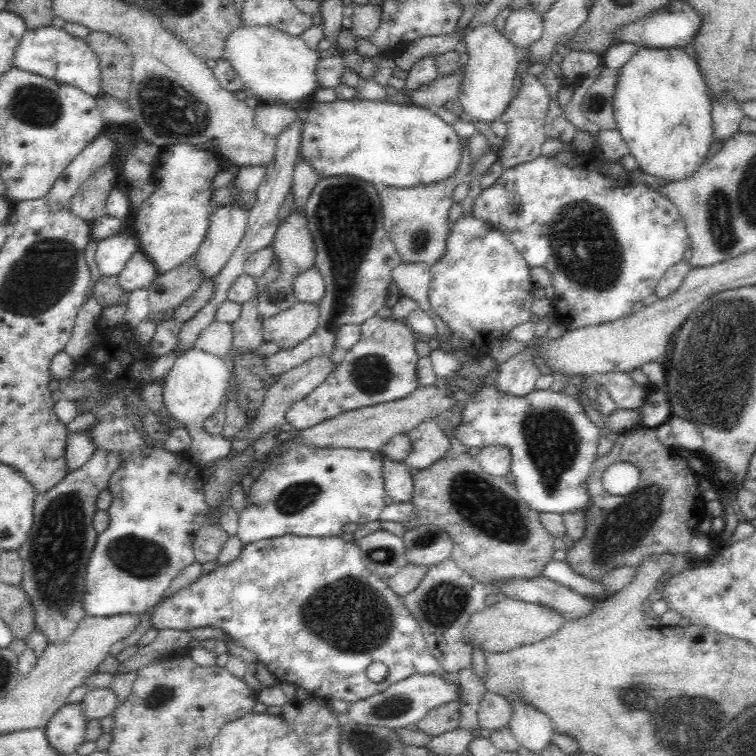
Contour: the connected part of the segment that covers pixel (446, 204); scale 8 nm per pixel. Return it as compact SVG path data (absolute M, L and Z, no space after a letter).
M461 137L460 143L465 147L463 149L463 160L456 170L456 174L448 180L436 182L430 186L404 189L382 187L380 190L384 227L386 227L388 236L396 245L396 250L404 263L424 261L432 266L444 254L451 229L449 227L449 212L453 204L451 196L456 186L462 182L467 182L472 168L467 139Z

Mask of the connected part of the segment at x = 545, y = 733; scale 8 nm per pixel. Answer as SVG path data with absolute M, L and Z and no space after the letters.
M510 694L508 701L514 709L509 728L519 746L534 754L540 754L544 748L550 746L554 736L552 721L543 712L521 702L517 694Z

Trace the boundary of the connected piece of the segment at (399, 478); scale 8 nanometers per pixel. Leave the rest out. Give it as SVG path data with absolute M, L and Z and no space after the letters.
M382 454L382 474L389 501L409 502L414 495L414 475L404 461Z

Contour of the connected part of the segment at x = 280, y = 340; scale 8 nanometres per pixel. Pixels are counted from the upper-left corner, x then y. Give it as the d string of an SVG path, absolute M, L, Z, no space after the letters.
M298 302L286 310L261 321L263 337L281 348L293 347L316 330L319 303Z

